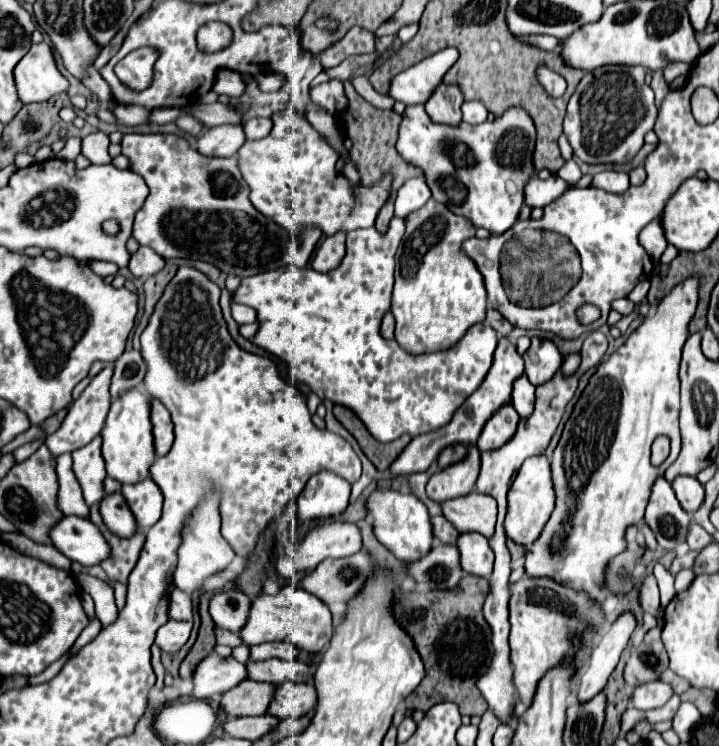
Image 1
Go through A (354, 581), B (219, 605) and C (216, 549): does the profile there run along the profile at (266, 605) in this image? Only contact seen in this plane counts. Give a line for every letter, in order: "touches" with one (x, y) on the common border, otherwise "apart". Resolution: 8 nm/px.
A: touches (317, 597)
B: touches (247, 617)
C: apart

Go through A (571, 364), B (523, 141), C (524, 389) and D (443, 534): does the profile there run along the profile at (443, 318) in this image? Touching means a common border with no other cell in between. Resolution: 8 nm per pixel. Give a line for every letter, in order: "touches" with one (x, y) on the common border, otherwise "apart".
A: apart
B: touches (453, 213)
C: apart
D: apart

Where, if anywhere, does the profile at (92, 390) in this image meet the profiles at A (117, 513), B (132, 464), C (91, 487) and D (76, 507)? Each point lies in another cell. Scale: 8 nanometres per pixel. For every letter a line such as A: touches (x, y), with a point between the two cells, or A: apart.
A: apart
B: touches (105, 417)
C: touches (85, 444)
D: touches (63, 453)

